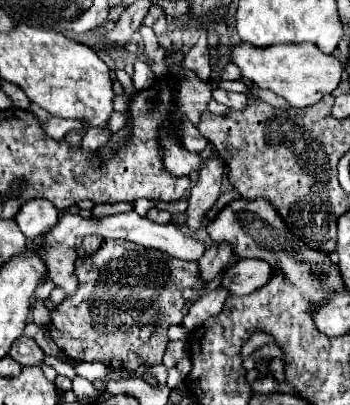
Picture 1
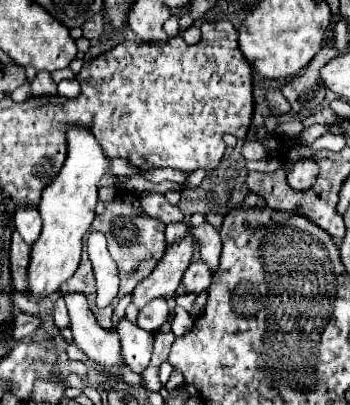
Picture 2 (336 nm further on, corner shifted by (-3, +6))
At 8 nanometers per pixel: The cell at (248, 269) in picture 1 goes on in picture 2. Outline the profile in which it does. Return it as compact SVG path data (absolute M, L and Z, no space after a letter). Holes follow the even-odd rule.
M193 261L183 279L181 279L181 285L187 293L201 293L203 289L209 289L211 285L211 271L209 267L203 263L203 261Z

